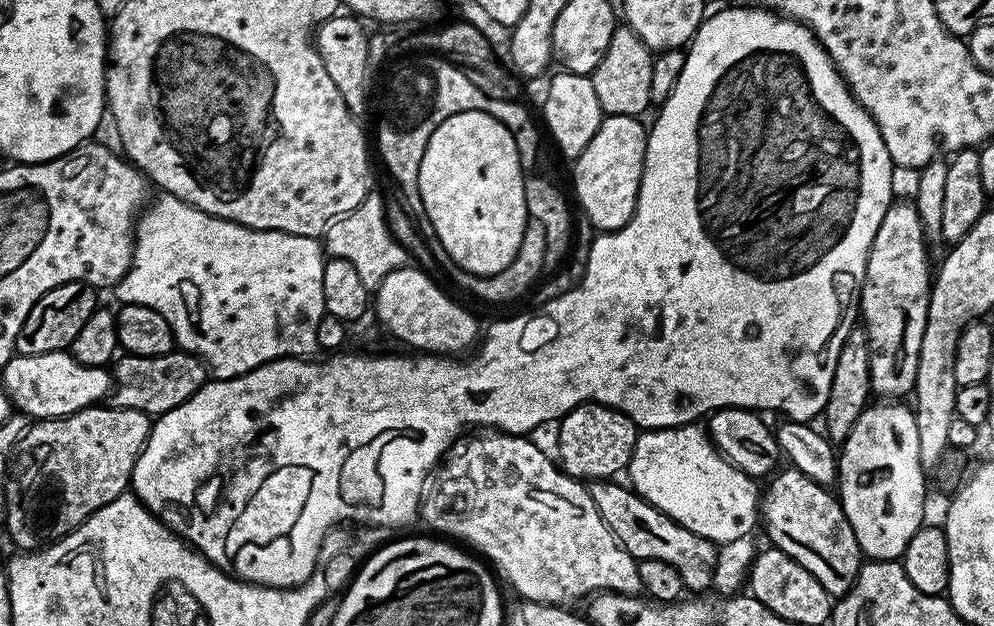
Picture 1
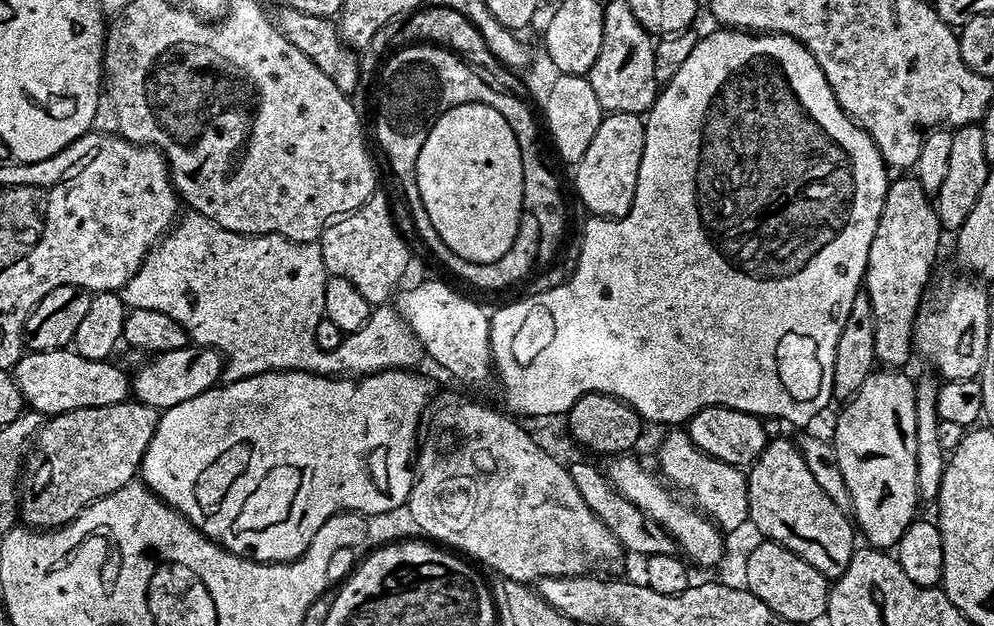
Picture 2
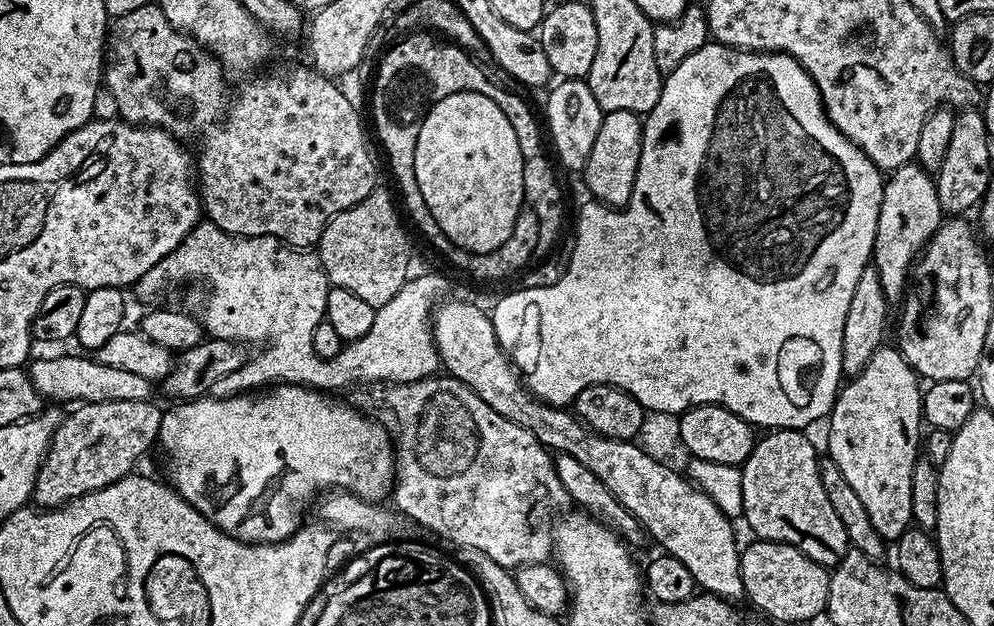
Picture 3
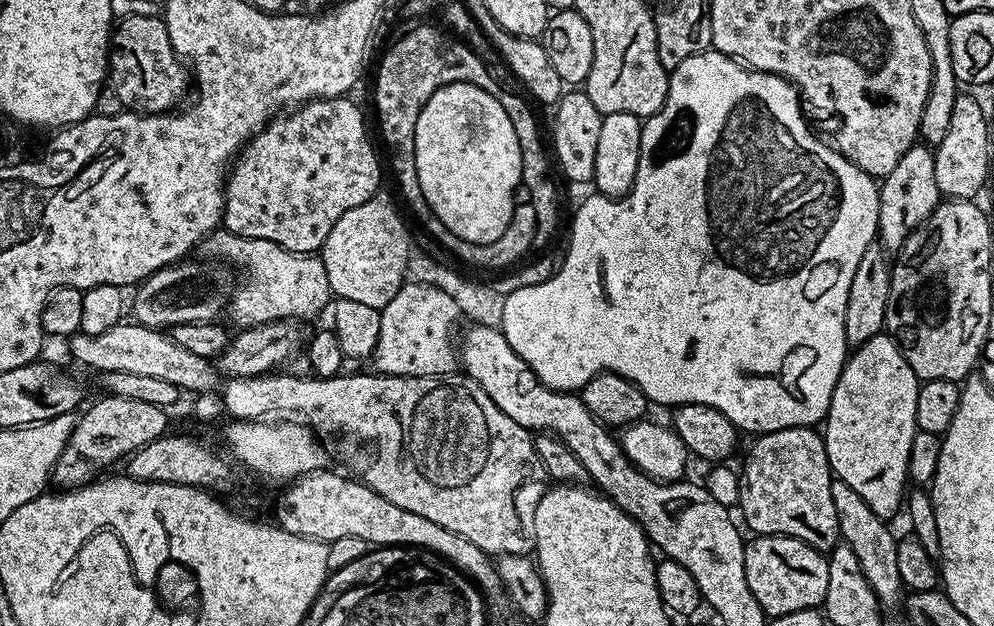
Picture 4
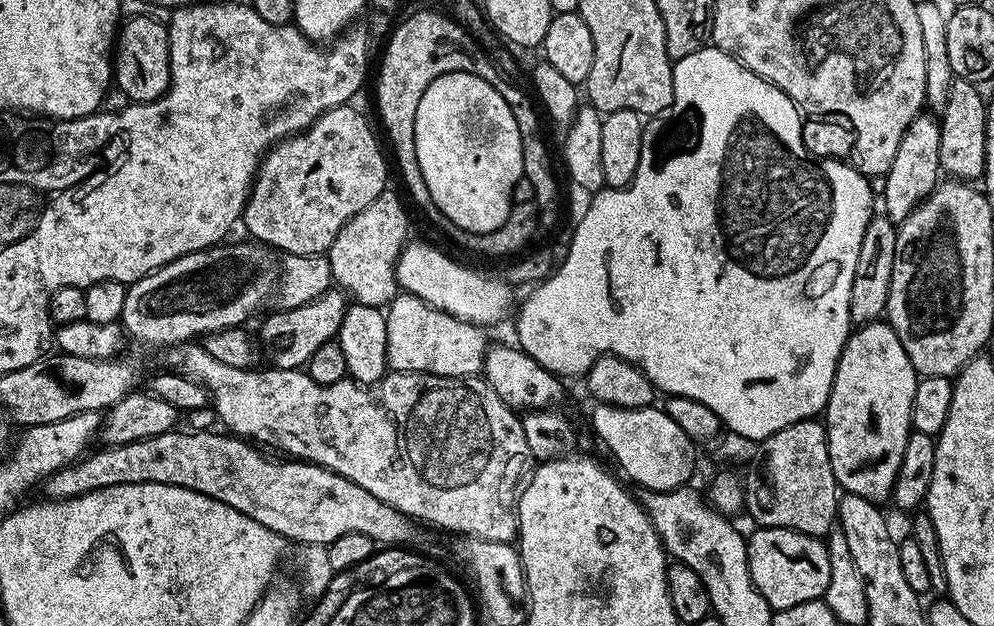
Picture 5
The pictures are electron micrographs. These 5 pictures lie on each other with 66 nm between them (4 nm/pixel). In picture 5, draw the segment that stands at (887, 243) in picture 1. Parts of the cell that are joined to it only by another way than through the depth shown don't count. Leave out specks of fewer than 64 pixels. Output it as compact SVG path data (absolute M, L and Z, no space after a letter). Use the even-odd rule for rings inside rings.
M921 114L914 118L914 122L910 122L910 126L906 126L906 134L902 134L902 142L898 142L898 154L890 166L888 175L882 180L884 184L883 211L894 222L905 220L932 193L932 189L941 179L939 145L940 122L935 115Z

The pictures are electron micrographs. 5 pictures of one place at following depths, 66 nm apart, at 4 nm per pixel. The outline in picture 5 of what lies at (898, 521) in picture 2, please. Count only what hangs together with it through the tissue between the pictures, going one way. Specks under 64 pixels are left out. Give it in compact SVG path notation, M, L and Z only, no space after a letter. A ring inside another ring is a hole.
M873 322L871 324L861 324L849 335L848 341L844 343L844 349L840 351L840 361L836 367L836 377L832 383L832 393L828 396L828 406L826 409L826 431L828 433L828 453L830 454L830 466L834 470L834 478L837 485L844 492L853 492L856 496L861 496L873 502L887 501L892 495L892 487L898 478L898 466L902 466L902 454L906 450L908 435L913 431L912 419L910 418L910 406L914 402L914 390L916 389L917 374L910 358L906 358L906 350L902 350L902 342L898 342L898 334L887 322Z

